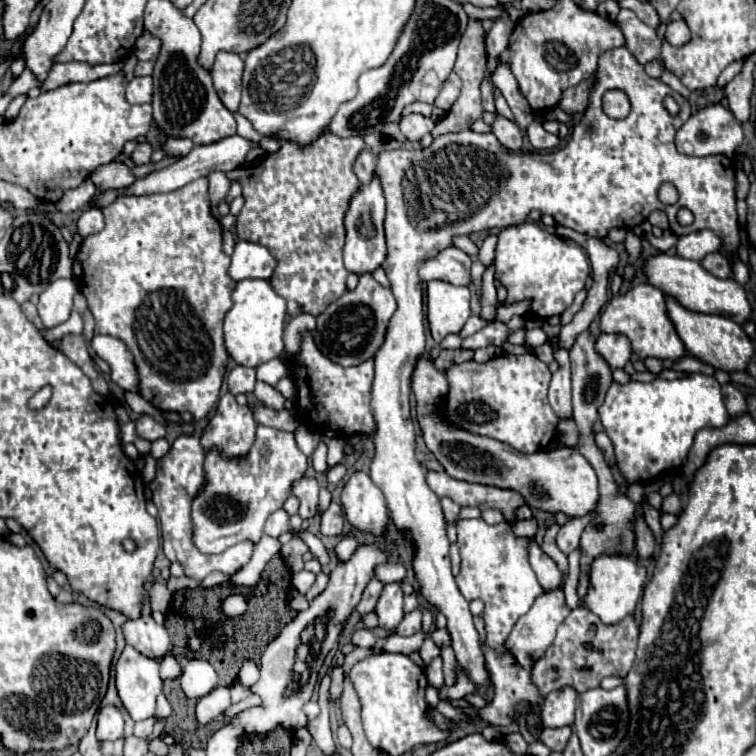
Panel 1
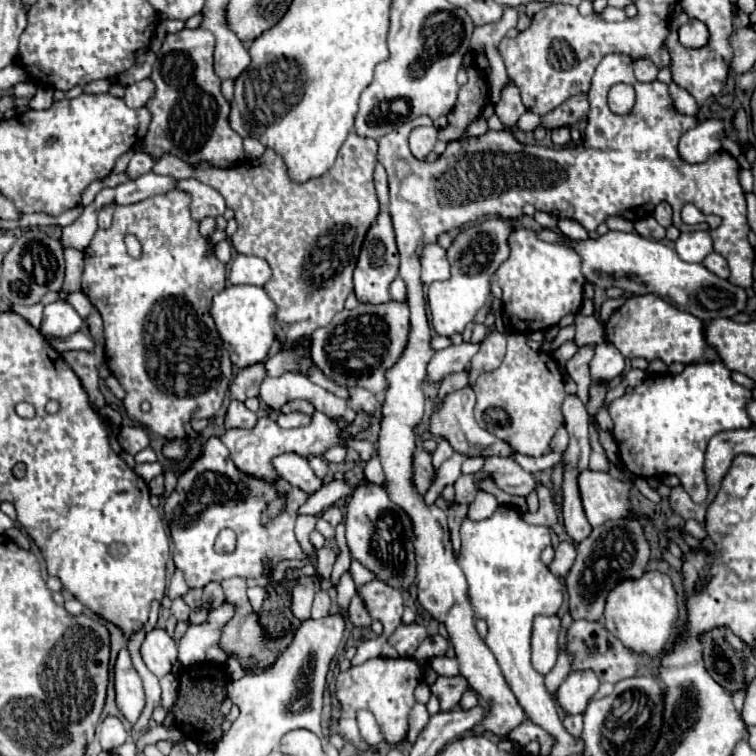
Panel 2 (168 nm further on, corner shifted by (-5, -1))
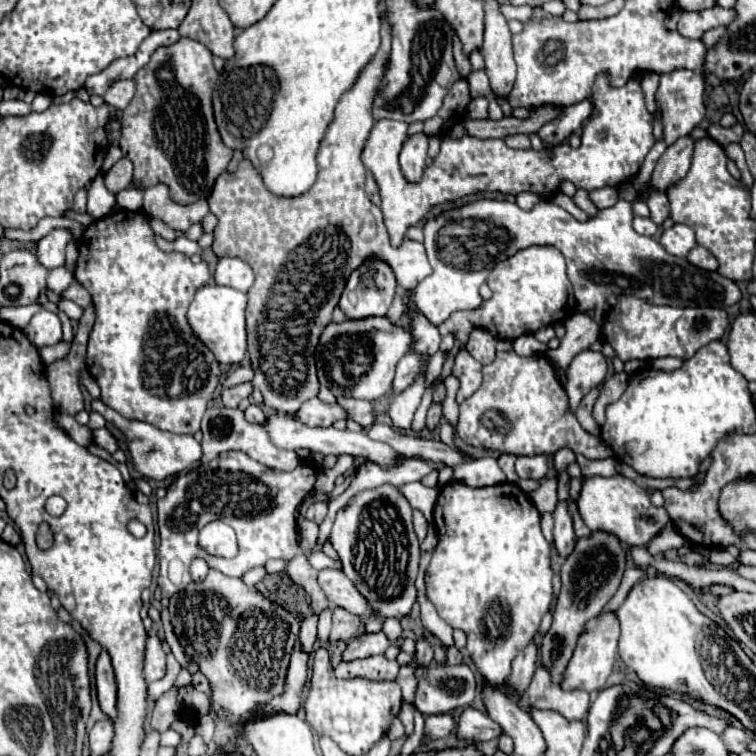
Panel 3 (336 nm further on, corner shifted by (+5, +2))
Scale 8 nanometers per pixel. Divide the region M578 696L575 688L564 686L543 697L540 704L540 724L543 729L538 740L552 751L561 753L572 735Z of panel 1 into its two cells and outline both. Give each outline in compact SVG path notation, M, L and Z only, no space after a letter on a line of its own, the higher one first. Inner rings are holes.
M572 686L553 690L543 697L540 704L540 724L542 727L572 727L575 722L575 710L579 692Z
M563 726L561 728L548 728L543 727L540 732L540 736L538 736L538 740L542 742L542 744L551 748L552 751L562 752L572 735L572 731L574 728Z

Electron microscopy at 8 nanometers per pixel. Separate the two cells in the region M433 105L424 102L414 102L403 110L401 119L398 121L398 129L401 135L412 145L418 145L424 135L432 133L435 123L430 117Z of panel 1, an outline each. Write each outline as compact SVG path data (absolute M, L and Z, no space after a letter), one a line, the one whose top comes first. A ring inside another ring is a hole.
M414 102L413 104L409 104L403 110L403 114L401 117L409 116L412 113L421 114L424 117L430 117L430 112L433 111L433 105L427 105L424 102Z
M412 113L409 116L401 117L398 121L398 129L401 135L412 145L418 145L424 135L432 133L435 123L431 117L424 117L421 114Z

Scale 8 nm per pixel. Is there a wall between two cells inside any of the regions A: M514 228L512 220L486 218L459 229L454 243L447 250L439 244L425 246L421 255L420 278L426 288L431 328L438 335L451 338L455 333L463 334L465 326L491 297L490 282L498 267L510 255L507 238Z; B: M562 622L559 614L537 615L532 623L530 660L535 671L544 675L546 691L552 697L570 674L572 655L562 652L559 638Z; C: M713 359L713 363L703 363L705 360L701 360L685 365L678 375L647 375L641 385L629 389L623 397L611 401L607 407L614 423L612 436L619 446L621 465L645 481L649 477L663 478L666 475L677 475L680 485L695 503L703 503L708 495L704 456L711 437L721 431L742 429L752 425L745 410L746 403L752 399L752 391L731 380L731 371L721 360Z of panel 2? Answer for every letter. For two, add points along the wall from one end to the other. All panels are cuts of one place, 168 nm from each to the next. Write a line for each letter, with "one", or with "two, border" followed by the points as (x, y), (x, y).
A: two, border (447, 250), (446, 256), (450, 277), (445, 280), (431, 282), (425, 287)
B: two, border (561, 651), (554, 663), (546, 675)
C: one

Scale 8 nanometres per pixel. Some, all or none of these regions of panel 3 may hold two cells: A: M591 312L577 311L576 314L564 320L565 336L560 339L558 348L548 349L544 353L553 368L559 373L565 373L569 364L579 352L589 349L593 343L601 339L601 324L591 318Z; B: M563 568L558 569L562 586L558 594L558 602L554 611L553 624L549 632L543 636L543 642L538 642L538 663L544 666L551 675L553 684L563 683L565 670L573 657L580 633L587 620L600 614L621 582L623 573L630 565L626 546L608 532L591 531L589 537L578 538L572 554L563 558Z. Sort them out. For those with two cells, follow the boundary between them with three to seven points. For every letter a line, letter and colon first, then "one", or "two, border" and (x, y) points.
A: one
B: one

